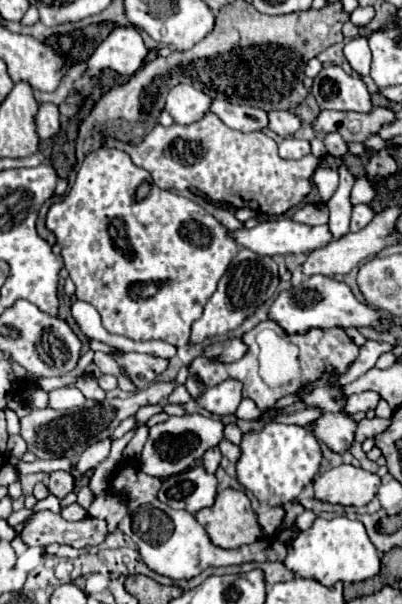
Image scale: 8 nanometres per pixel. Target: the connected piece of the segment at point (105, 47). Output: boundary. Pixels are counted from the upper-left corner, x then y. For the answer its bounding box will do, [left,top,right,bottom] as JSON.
[89,26,147,76]

